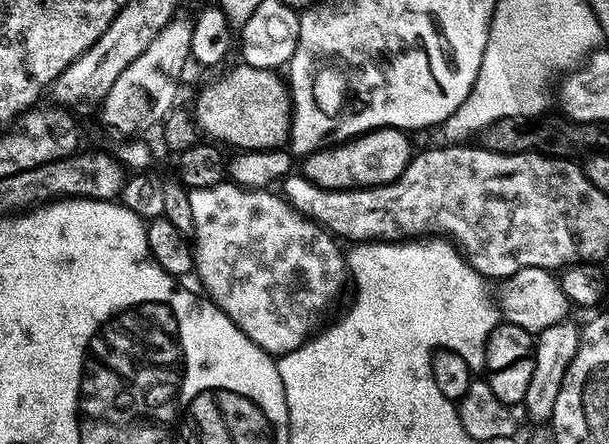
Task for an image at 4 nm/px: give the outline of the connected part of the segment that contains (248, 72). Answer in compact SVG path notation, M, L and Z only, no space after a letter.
M238 63L235 69L228 70L223 77L216 78L211 85L206 85L199 91L198 98L194 101L194 109L192 108L195 125L205 136L206 133L210 136L207 138L211 142L221 143L223 146L235 145L234 149L238 151L268 150L285 146L290 135L292 102L287 82L283 78L281 81L278 76L272 69L257 69Z

